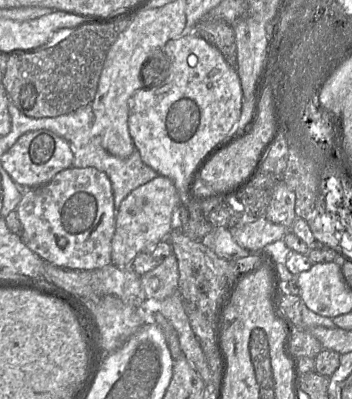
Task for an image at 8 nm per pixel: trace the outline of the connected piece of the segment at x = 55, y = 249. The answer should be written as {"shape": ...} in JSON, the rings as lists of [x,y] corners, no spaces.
{"shape":[[[93,167],[64,169],[47,184],[28,188],[16,212],[23,226],[22,241],[45,262],[77,270],[95,270],[112,263],[117,209],[105,172]]]}

